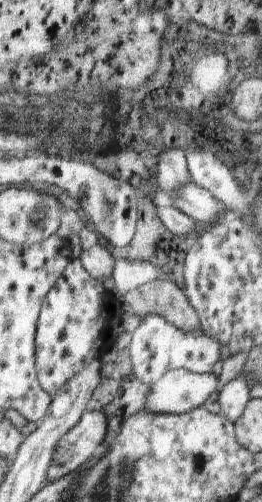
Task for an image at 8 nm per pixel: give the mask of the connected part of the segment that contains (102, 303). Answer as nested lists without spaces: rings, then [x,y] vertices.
[[[73,259],[44,302],[38,324],[37,370],[41,384],[55,396],[87,365],[101,358],[115,342],[123,316],[119,293],[111,292],[96,279],[81,259]]]

